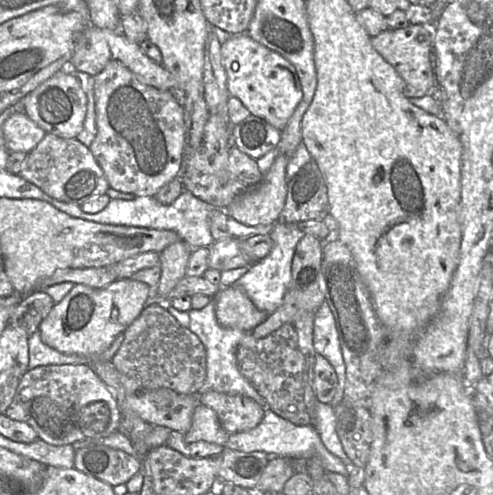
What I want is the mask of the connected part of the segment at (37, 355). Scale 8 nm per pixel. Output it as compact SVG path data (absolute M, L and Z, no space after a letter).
M38 329L31 336L28 336L28 345L29 370L32 370L39 366L48 365L90 365L90 361L86 357L80 355L63 354L47 346L41 340L40 331Z

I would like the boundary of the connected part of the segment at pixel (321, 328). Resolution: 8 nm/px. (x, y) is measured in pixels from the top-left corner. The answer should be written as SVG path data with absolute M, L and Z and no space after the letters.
M326 301L322 303L315 313L313 345L316 353L324 356L333 366L337 374L337 390L330 403L331 407L335 408L344 398L346 365L340 346L335 319Z

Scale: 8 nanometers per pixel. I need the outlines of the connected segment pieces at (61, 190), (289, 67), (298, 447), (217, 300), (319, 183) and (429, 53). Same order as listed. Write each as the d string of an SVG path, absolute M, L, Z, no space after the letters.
M49 133L28 153L19 175L48 196L78 206L106 194L110 188L103 170L87 146L77 138L64 139Z
M246 33L231 35L221 44L221 59L230 96L239 99L251 115L262 118L282 131L303 98L300 80L294 66Z
M271 409L264 410L262 421L249 431L239 432L228 436L224 447L241 452L265 452L269 456L279 456L288 459L308 459L318 457L328 472L339 473L348 478L349 470L343 461L333 455L324 445L318 431L312 426L295 425L287 419L278 416Z
M235 286L221 287L212 299L217 321L225 328L251 332L269 316L257 309L246 293Z
M314 160L301 167L286 188L285 204L278 222L297 224L323 220L329 213L327 187Z
M411 23L406 28L386 29L377 36L371 37L373 48L394 67L403 79L404 95L409 99L432 94L436 89L434 37L435 29L431 26Z

